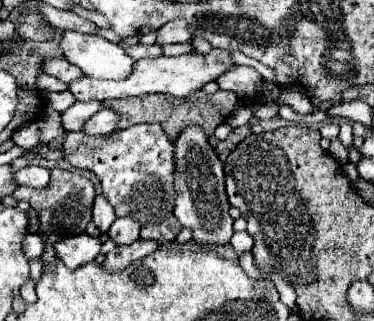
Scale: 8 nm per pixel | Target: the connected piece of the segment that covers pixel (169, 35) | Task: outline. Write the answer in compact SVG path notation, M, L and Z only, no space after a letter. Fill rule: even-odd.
M180 18L176 20L170 20L168 24L164 24L160 30L158 30L158 38L156 42L162 46L162 44L176 44L176 42L190 42L192 40L192 34L188 32L190 28L186 26L186 22Z

